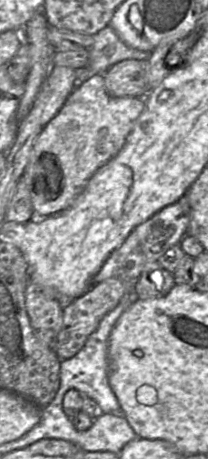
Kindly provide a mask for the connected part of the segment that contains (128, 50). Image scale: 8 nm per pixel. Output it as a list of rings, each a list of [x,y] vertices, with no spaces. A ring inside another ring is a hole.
[[[108,25],[94,35],[94,44],[88,50],[88,65],[77,71],[75,87],[96,74],[105,74],[113,65],[128,59],[147,60],[150,53],[128,46]]]

